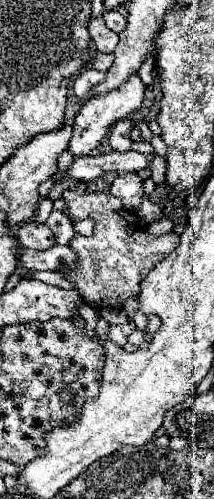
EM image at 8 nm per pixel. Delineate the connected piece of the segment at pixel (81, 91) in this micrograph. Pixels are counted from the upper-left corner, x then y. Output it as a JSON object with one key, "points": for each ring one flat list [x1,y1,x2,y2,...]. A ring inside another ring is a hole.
{"points":[[86,70,86,72,82,72,78,78,76,78,76,82,74,82,74,94,76,94,76,98,78,100,86,100,86,98,90,98,90,90,96,86,96,84,100,84,100,82,104,82,104,72,98,72,98,70]]}

